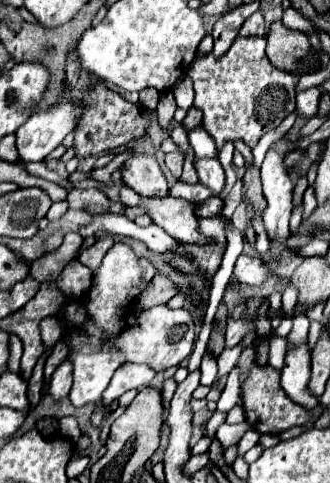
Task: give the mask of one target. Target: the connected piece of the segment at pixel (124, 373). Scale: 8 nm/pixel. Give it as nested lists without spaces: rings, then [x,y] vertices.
[[[137,363],[121,365],[115,371],[109,387],[103,393],[103,405],[105,407],[111,405],[115,399],[119,399],[129,389],[143,389],[143,387],[147,387],[149,381],[153,379],[153,375],[155,375],[155,371],[149,365],[137,365]]]

